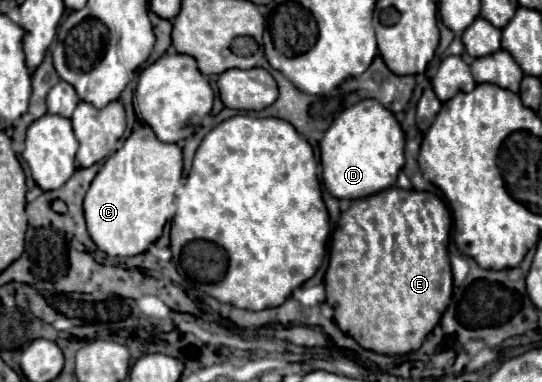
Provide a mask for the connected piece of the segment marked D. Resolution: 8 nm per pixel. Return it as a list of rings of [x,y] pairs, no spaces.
[[[364,99],[344,109],[320,141],[322,183],[332,197],[360,199],[392,187],[404,167],[404,133],[396,117],[376,99]]]

